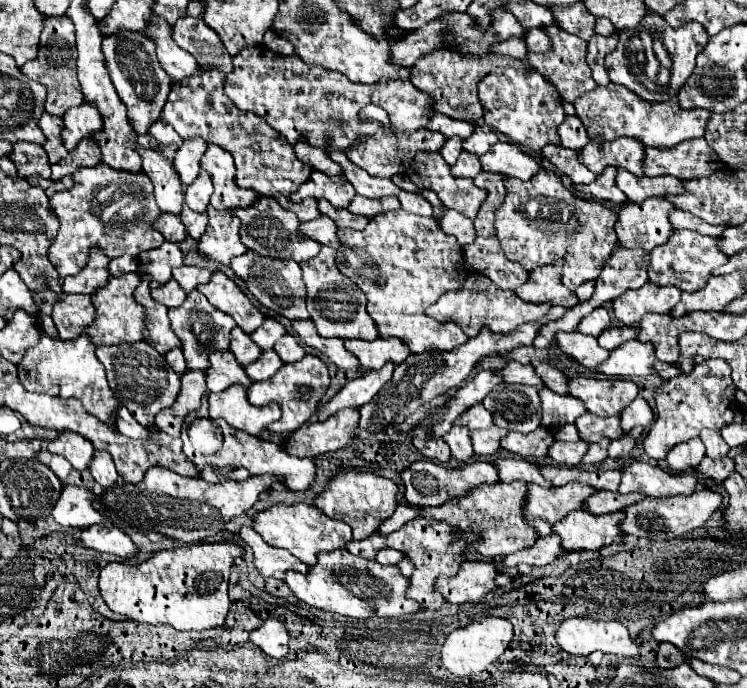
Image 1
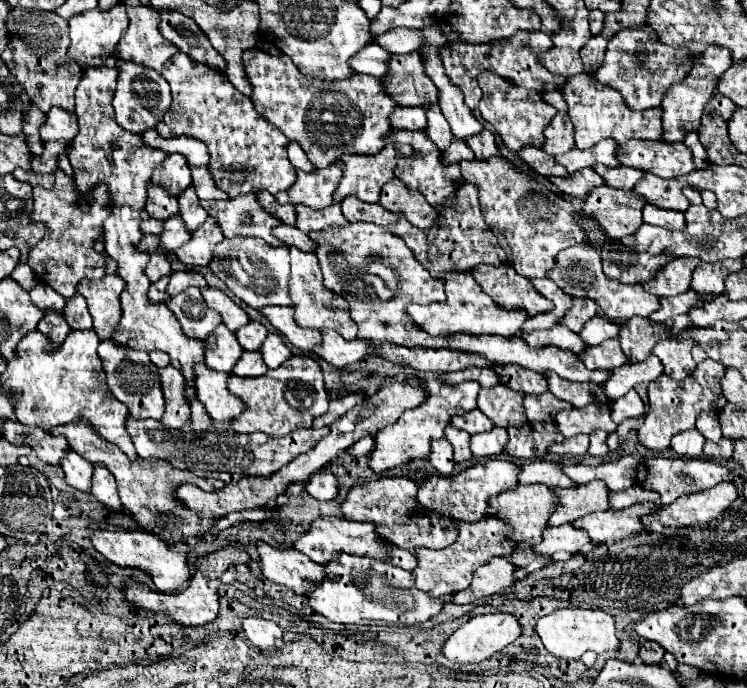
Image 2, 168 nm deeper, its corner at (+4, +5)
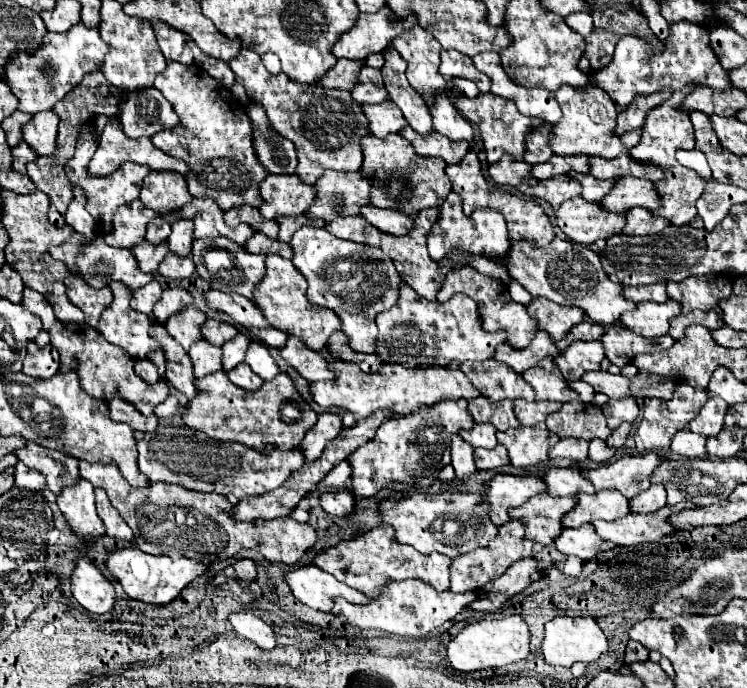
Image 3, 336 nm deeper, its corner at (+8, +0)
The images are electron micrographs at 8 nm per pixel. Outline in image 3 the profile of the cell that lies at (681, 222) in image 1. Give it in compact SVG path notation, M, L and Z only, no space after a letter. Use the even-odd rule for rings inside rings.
M629 208L625 212L625 220L627 222L625 222L623 230L621 230L621 234L625 234L625 236L659 234L667 226L667 220L651 216L651 212L645 210L645 208Z

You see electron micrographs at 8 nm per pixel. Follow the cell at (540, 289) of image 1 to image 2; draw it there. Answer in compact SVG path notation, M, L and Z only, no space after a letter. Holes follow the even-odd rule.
M481 265L473 269L473 275L483 291L487 291L487 295L491 295L501 307L525 309L529 315L553 309L553 303L533 287L531 279L519 275L511 265Z

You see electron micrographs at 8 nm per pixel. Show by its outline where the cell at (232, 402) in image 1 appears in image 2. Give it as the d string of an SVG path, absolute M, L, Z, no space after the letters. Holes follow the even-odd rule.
M207 365L195 371L195 391L213 421L233 421L245 411L245 403L227 389L231 373L213 371Z

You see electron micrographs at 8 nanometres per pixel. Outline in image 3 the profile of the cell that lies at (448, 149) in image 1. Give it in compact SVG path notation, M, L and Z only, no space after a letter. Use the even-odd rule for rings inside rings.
M387 46L383 50L383 58L385 58L385 64L381 68L381 74L383 74L385 88L389 92L389 98L401 108L405 120L417 134L423 134L423 136L429 134L433 130L431 116L427 112L427 106L421 94L415 92L415 88L411 88L411 84L407 82L407 76L405 76L407 62L393 46Z

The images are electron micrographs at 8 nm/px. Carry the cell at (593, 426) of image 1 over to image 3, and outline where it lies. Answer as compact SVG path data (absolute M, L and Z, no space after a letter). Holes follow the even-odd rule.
M581 400L563 404L559 412L553 412L551 416L547 416L545 424L549 432L561 438L575 436L575 438L585 438L587 441L593 438L607 440L607 436L611 434L611 430L605 424L603 412L595 404L583 404Z

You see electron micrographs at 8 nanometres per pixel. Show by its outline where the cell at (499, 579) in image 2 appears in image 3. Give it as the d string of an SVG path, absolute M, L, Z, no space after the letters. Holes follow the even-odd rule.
M533 558L515 562L503 576L499 576L499 580L493 580L491 584L487 584L487 588L479 590L479 600L475 600L473 608L477 610L501 608L505 600L523 592L539 574L541 574L541 568Z

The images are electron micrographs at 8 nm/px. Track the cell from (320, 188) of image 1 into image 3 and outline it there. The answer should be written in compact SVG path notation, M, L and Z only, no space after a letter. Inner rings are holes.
M295 174L287 176L267 176L259 184L259 194L263 198L263 204L259 206L259 212L265 220L273 220L279 216L299 216L315 198L315 188L309 184L299 184L299 178Z

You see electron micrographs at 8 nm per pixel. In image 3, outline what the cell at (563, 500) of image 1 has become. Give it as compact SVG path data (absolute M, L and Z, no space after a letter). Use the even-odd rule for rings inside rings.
M601 490L597 494L579 494L579 504L563 518L563 524L577 528L593 520L617 520L631 514L629 500L617 490Z

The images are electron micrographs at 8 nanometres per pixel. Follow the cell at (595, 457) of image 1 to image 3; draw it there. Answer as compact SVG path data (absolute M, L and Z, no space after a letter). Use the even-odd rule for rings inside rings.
M591 440L589 442L589 460L605 464L615 454L613 448L609 448L603 440Z

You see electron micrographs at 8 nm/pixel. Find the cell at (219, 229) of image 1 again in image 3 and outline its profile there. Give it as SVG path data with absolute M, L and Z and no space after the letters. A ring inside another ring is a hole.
M167 254L167 256L163 258L163 262L159 264L157 272L159 272L161 276L173 278L173 280L175 280L175 278L189 278L189 276L193 276L193 272L195 272L195 264L191 264L191 256L179 260L179 256Z

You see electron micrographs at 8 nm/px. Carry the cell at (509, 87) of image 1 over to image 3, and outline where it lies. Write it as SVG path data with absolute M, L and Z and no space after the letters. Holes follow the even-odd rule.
M481 94L479 98L477 96L475 98L459 96L453 102L453 106L457 106L457 110L461 112L461 116L465 120L469 120L471 124L477 126L489 164L495 164L497 160L501 160L501 156L521 160L521 156L523 156L523 136L527 136L527 132L531 132L531 128L537 128L537 126L543 124L539 118L523 116L517 110L515 102L501 98L501 96L495 96L495 94Z

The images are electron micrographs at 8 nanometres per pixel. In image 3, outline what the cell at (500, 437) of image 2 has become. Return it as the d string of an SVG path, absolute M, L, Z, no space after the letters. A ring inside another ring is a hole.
M495 446L493 450L477 448L475 450L475 466L477 470L495 470L509 464L509 454L503 446Z

